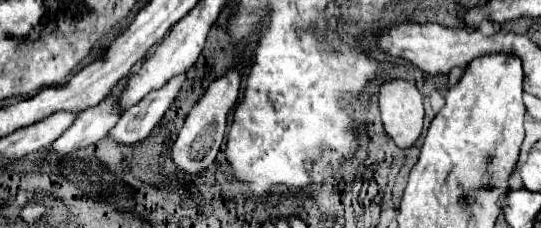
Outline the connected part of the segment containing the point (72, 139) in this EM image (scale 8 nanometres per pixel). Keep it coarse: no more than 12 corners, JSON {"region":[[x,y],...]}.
{"region":[[115,91],[75,123],[47,151],[69,155],[103,139],[119,119]]}

